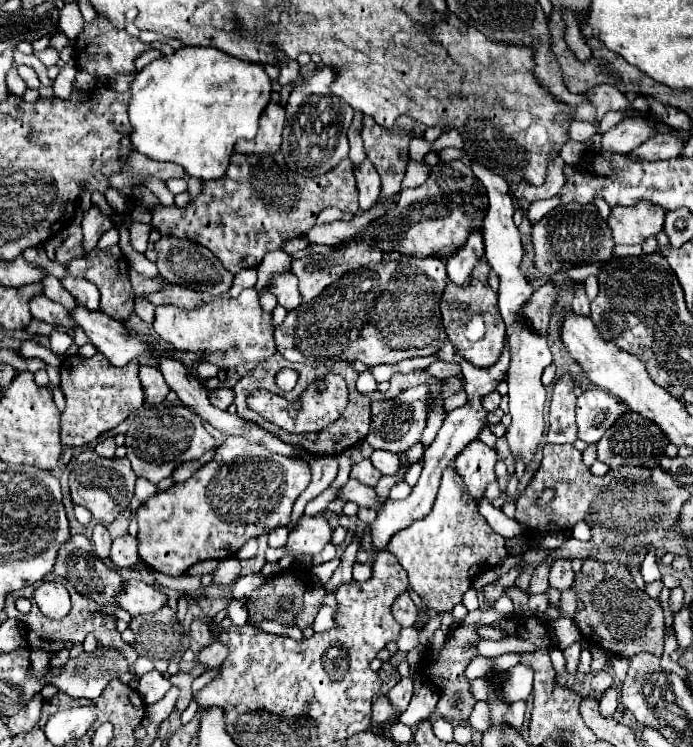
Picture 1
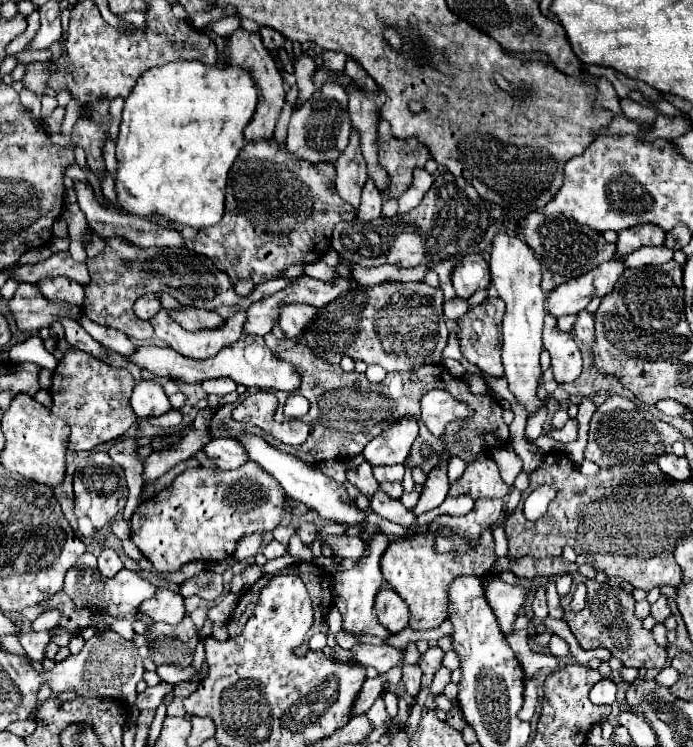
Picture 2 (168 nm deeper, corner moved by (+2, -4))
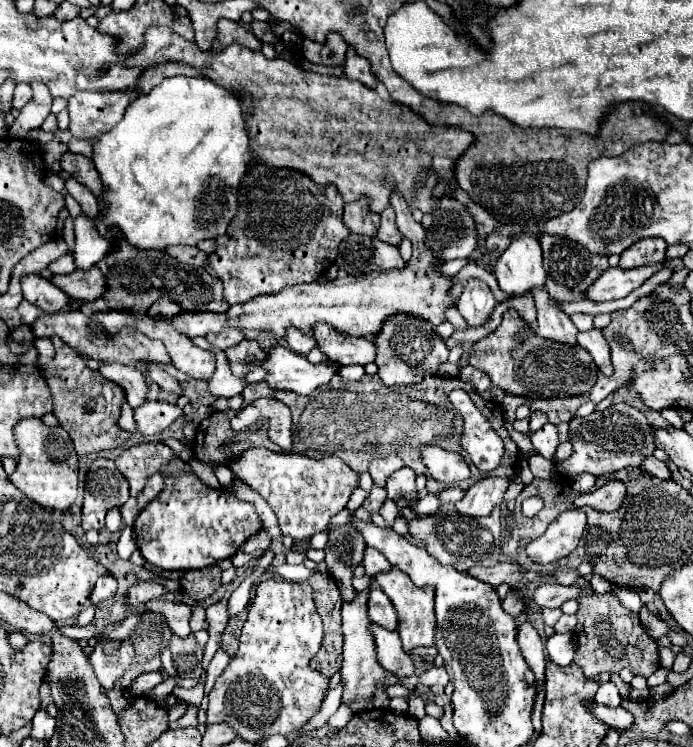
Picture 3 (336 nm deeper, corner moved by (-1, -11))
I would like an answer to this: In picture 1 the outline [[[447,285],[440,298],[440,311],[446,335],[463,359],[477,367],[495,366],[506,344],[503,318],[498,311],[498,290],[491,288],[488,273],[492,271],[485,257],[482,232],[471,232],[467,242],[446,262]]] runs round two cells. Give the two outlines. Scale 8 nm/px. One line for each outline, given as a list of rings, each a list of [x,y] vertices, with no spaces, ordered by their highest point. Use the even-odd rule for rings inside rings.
[[[471,232],[467,242],[451,255],[446,262],[448,280],[451,284],[462,287],[472,277],[478,261],[486,260],[482,232]]]
[[[486,260],[478,261],[472,277],[462,287],[447,282],[440,298],[440,311],[446,335],[463,359],[477,367],[495,366],[506,344],[503,318],[498,311],[498,290],[491,288]]]

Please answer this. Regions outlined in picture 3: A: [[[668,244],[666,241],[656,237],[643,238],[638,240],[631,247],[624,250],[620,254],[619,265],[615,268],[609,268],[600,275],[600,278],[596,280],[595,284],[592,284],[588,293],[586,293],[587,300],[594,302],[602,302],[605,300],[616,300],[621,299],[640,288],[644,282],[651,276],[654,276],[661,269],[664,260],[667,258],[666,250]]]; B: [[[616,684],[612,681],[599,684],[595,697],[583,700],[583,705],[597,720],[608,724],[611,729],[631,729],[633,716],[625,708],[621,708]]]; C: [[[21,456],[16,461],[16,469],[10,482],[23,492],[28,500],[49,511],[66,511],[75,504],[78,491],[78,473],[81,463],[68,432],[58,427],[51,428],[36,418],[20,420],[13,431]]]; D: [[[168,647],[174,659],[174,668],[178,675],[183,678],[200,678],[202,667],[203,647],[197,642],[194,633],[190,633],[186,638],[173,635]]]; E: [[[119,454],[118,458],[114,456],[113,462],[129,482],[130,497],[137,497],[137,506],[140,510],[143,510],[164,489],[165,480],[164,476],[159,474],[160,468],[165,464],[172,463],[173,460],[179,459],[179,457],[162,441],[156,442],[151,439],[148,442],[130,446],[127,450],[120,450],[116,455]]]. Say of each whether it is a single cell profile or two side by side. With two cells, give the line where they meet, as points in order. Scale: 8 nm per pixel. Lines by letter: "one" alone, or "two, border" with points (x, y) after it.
A: two, border (618, 265), (624, 268), (647, 264), (661, 265)
B: two, border (595, 697), (596, 700), (605, 705), (619, 706)
C: one
D: one
E: two, border (158, 473), (156, 472), (146, 481), (136, 496)

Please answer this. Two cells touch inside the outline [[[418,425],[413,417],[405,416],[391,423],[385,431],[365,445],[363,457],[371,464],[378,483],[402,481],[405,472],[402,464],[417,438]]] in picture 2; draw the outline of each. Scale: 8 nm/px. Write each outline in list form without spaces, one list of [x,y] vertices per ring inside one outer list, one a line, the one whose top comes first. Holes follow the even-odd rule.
[[[410,416],[394,421],[365,445],[363,457],[371,466],[403,464],[419,433],[418,425]]]
[[[402,464],[372,466],[372,472],[378,483],[398,481],[404,477],[405,467]]]

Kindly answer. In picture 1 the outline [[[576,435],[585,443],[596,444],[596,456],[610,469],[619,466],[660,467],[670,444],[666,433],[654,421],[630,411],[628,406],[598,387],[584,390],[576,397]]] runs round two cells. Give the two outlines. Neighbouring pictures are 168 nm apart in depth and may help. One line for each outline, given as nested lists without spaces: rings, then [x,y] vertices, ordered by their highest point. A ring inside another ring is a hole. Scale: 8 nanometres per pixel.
[[[598,387],[576,397],[576,435],[585,443],[596,444],[604,431],[628,411],[628,406]]]
[[[628,411],[619,416],[610,427],[604,431],[603,437],[596,443],[596,456],[601,463],[610,469],[619,466],[660,467],[661,459],[665,456],[667,446],[670,444],[666,433],[654,421],[641,416],[635,411]]]

